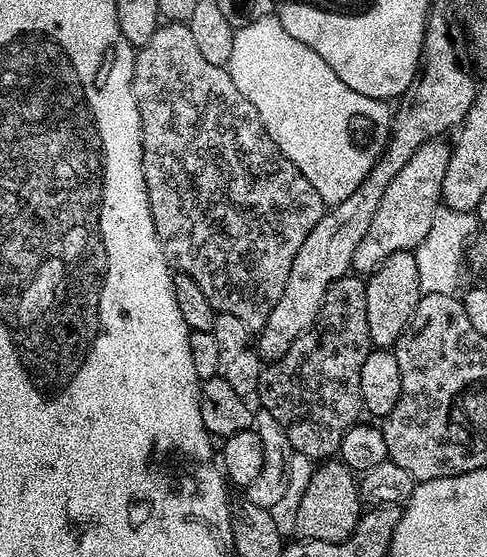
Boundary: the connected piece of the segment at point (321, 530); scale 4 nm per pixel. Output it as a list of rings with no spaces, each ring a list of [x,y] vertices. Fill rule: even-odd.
[[[326,459],[315,468],[300,505],[296,508],[294,533],[303,541],[346,541],[363,512],[364,498],[359,478],[341,460]]]

